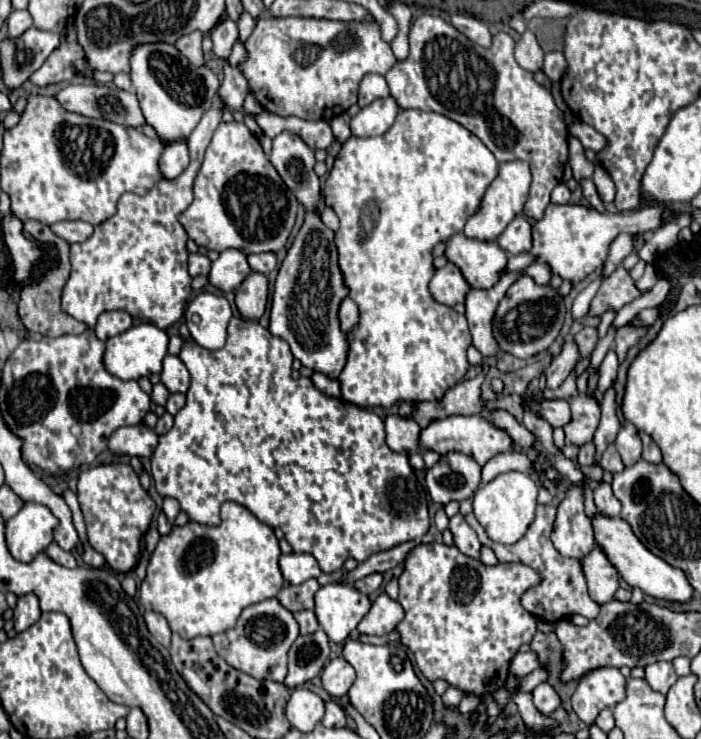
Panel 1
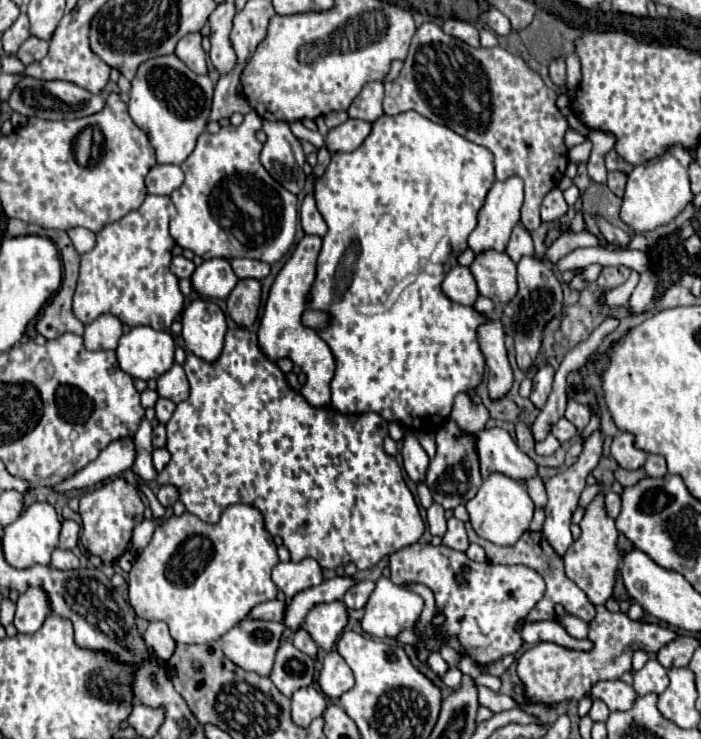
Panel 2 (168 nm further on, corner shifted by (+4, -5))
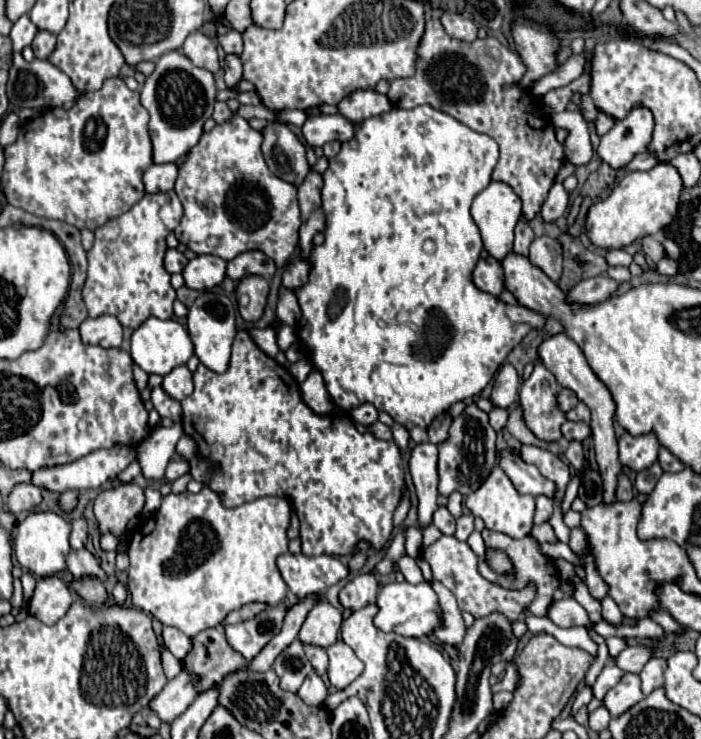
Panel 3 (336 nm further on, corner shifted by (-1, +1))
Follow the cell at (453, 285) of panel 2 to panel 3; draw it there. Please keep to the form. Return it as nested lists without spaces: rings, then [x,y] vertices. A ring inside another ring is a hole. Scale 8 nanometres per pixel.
[[[494,257],[480,259],[476,267],[472,269],[472,281],[478,289],[490,293],[490,295],[500,295],[502,287],[502,267]]]

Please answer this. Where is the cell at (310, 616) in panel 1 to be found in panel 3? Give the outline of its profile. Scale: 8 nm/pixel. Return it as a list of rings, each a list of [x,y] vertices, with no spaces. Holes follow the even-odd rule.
[[[304,645],[304,651],[306,651],[306,657],[310,659],[314,671],[318,675],[326,673],[328,669],[328,657],[326,657],[326,651],[322,647],[316,647],[316,645]]]

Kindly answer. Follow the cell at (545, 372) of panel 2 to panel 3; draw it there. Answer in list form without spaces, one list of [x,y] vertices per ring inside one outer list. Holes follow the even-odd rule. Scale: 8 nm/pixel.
[[[536,363],[532,375],[520,387],[520,407],[524,409],[524,421],[528,429],[540,441],[558,441],[562,437],[560,425],[566,421],[564,413],[556,409],[556,393],[560,385],[556,377]]]

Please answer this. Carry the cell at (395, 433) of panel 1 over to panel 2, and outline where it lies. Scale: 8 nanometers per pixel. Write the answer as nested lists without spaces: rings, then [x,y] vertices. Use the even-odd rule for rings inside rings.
[[[411,433],[405,435],[401,455],[403,455],[403,467],[409,475],[409,479],[415,483],[423,483],[427,467],[429,467],[429,455],[423,451],[423,447],[419,445],[415,435],[411,435]]]

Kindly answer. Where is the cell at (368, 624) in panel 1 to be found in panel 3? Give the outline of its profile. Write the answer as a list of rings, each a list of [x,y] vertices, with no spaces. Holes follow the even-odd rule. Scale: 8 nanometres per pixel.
[[[394,581],[380,587],[378,593],[378,613],[374,617],[374,625],[386,633],[398,633],[404,637],[426,637],[434,627],[440,625],[440,607],[434,589],[428,583],[412,585],[408,581]]]

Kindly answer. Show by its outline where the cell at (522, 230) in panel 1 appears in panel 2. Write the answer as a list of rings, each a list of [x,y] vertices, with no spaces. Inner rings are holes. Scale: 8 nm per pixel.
[[[517,223],[513,227],[513,233],[511,233],[511,239],[509,239],[509,245],[507,245],[507,251],[505,251],[515,263],[523,257],[523,255],[533,255],[533,241],[531,241],[531,235],[529,231]]]

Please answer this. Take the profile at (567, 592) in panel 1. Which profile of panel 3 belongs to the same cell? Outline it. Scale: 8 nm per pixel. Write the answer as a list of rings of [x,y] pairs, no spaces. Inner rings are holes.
[[[484,529],[482,531],[482,537],[484,537],[484,543],[488,549],[500,549],[508,555],[508,559],[512,561],[514,565],[514,571],[512,573],[496,573],[486,557],[480,557],[480,563],[478,563],[478,571],[482,573],[482,577],[486,577],[488,581],[494,581],[506,589],[522,589],[528,581],[534,581],[536,587],[538,587],[538,593],[536,593],[536,599],[534,603],[530,603],[528,611],[536,617],[546,617],[548,615],[548,607],[552,605],[552,595],[554,591],[560,587],[560,575],[558,575],[558,569],[554,565],[552,559],[548,559],[542,551],[540,551],[540,543],[532,537],[532,535],[526,535],[522,539],[514,539],[514,537],[508,537],[504,533],[498,533],[498,531],[490,531],[490,529]]]

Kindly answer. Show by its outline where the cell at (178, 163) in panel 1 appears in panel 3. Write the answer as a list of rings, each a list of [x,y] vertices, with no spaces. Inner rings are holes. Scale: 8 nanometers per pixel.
[[[174,163],[152,165],[144,173],[146,193],[158,193],[158,191],[170,191],[170,189],[174,189],[176,175],[178,175],[178,167]]]

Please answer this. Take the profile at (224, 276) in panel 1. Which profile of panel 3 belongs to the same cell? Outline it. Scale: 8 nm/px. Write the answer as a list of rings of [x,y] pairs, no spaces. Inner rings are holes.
[[[198,255],[182,271],[186,287],[212,289],[226,279],[226,261],[216,255]]]

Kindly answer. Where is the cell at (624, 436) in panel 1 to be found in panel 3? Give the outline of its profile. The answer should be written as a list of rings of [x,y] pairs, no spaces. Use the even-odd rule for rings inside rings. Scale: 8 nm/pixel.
[[[622,433],[618,439],[620,447],[620,461],[622,465],[630,467],[632,471],[648,469],[658,459],[658,439],[654,433],[632,437],[630,433]]]

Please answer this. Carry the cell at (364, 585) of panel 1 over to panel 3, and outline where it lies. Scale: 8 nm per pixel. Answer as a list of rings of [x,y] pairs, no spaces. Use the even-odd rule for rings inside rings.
[[[358,573],[340,591],[340,603],[348,609],[362,609],[376,601],[378,589],[378,581],[372,573]]]

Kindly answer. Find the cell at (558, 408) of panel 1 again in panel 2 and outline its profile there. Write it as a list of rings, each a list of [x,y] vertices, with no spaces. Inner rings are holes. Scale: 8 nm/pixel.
[[[565,417],[563,419],[559,419],[555,425],[553,425],[553,431],[551,431],[561,443],[567,443],[567,441],[571,441],[571,439],[575,439],[577,437],[577,429],[573,427],[573,423],[569,423]]]

